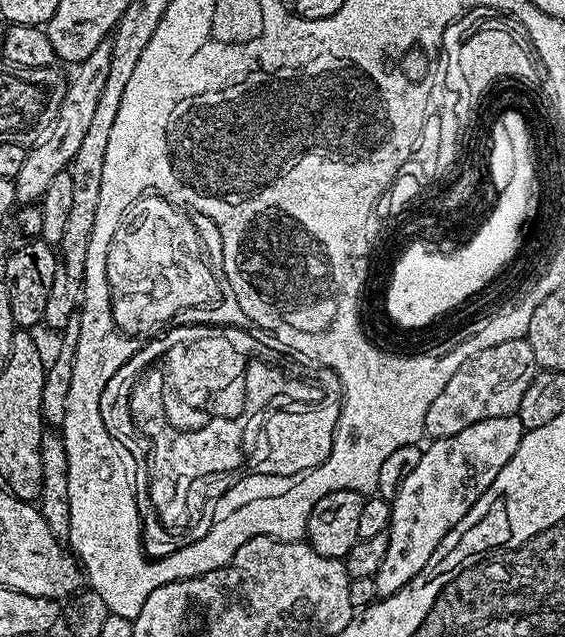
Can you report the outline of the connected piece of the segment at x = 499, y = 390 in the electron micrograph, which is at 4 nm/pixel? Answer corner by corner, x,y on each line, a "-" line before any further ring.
527,337
506,340
506,344
494,344
494,348
478,352
450,376
450,384
446,384
446,388
438,392
438,400
430,404
424,421
425,435
432,440
449,438
462,432
462,428
470,428
470,424
517,413
522,396
526,396
526,388
530,388
537,373
534,348
530,348

